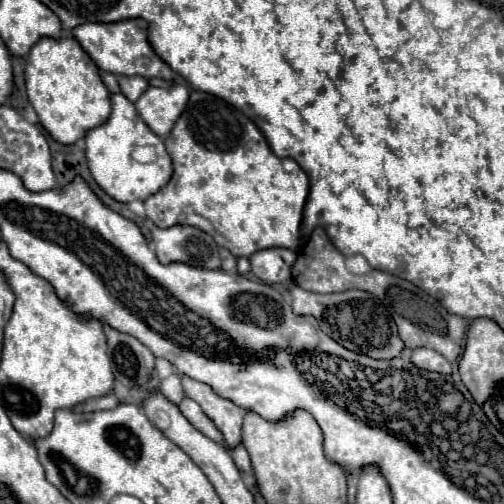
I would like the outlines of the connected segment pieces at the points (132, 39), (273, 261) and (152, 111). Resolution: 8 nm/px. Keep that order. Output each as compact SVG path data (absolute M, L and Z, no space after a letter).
M142 18L122 20L114 24L82 24L72 30L74 38L82 44L82 48L90 54L90 58L96 62L100 70L112 72L112 74L124 74L124 76L144 76L144 78L162 78L172 80L174 72L172 68L160 60L154 50L148 44L148 24Z
M266 248L250 256L252 272L266 284L278 284L290 280L290 268L296 260L296 252L288 248Z
M170 86L170 88L148 88L138 100L136 110L152 132L166 136L178 116L182 114L188 102L188 88Z

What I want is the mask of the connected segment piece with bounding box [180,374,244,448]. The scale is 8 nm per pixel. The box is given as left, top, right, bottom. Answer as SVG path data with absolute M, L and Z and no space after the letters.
M184 374L180 376L180 380L182 380L184 392L202 406L204 414L218 426L218 430L224 434L230 448L234 448L240 442L240 428L242 428L244 410L240 406L236 406L232 400L218 396L204 382L192 380L190 376L184 376Z

